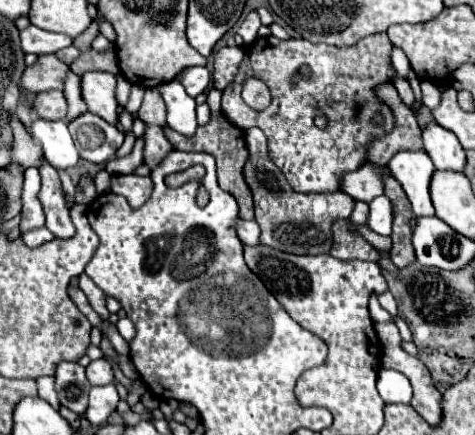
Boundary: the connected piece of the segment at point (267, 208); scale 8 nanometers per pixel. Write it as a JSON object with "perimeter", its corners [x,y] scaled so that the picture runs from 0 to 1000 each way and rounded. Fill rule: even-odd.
{"perimeter":[[[545,294],[516,299],[516,326],[524,340],[524,368],[516,372],[512,405],[520,428],[533,441],[537,464],[537,506],[549,524],[549,561],[613,579],[613,584],[693,584],[693,566],[701,556],[697,515],[714,501],[735,501],[743,483],[743,455],[735,446],[705,441],[621,441],[600,405],[575,372],[566,372],[562,317]]]}

